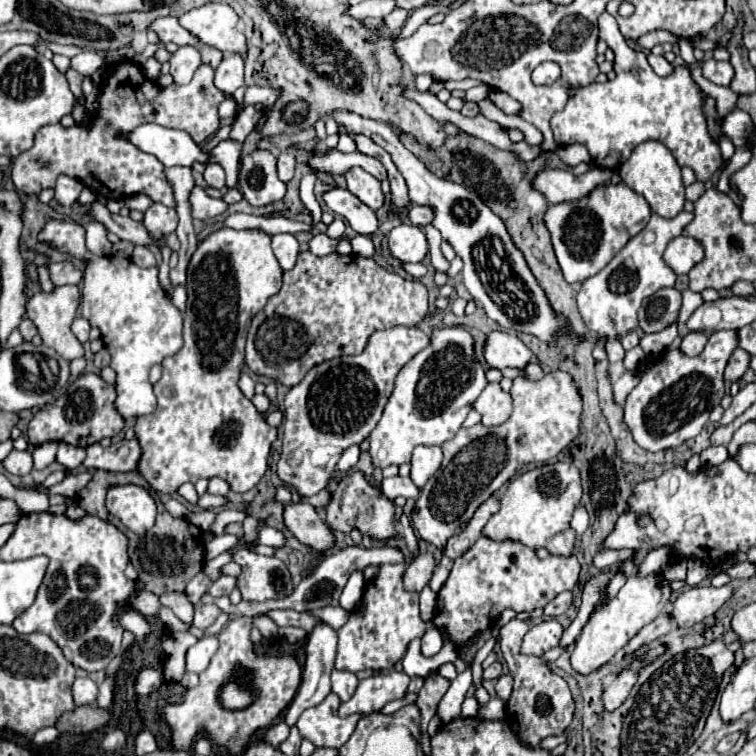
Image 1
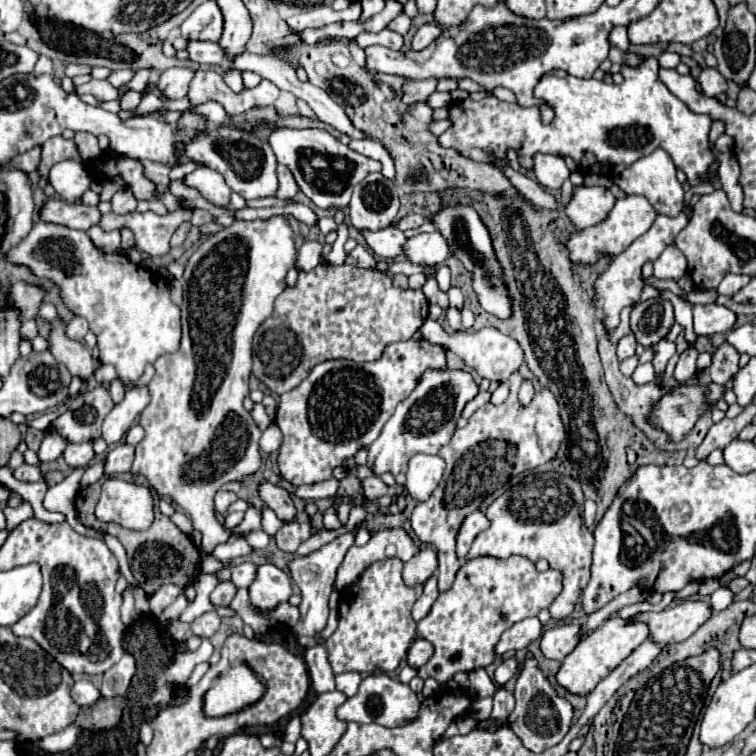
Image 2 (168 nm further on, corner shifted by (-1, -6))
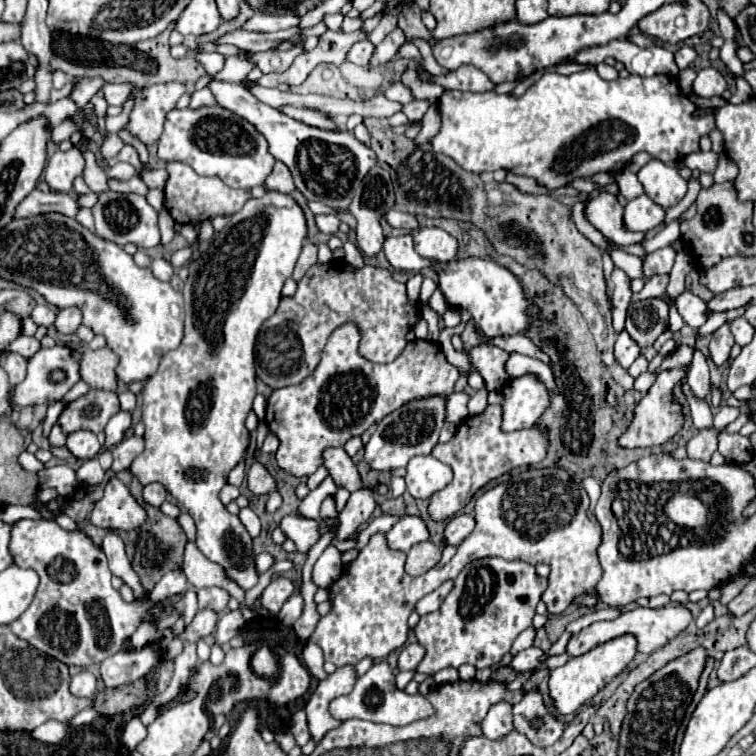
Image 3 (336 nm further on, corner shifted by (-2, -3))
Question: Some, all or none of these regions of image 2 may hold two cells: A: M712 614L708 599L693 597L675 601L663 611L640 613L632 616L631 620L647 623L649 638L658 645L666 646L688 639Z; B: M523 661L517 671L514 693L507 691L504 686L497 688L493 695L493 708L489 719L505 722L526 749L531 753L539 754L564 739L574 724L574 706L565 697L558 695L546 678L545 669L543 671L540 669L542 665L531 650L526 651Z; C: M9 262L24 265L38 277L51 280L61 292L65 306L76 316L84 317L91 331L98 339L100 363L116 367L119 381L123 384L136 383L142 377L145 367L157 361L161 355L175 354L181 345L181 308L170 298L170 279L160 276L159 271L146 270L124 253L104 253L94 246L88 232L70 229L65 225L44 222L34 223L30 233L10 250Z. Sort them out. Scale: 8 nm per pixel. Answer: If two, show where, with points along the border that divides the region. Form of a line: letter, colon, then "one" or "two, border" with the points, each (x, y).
A: one
B: two, border (513, 693), (514, 705), (506, 718), (506, 722)
C: one

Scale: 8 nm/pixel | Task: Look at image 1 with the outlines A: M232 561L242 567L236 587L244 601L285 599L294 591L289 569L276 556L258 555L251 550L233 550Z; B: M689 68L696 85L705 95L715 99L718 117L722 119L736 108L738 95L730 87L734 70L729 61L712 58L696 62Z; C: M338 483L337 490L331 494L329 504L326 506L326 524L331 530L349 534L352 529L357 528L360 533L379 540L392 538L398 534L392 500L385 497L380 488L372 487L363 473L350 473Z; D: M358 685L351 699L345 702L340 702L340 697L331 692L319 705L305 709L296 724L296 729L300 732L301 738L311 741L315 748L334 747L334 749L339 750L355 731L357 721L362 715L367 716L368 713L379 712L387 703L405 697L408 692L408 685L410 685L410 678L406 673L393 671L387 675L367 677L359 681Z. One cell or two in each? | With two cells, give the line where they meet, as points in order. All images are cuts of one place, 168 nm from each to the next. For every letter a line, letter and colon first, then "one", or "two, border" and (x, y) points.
A: one
B: two, border (701, 63), (701, 73), (708, 80), (719, 85), (729, 86)
C: one
D: two, border (340, 702), (337, 712), (341, 716), (353, 713), (362, 714)

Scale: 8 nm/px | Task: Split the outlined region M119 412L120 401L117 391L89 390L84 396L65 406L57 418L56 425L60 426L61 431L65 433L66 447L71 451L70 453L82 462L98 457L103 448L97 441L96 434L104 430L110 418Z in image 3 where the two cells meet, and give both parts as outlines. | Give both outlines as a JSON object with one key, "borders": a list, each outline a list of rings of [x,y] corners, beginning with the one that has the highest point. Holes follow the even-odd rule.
{"borders":[[[[89,390],[84,396],[65,406],[56,425],[60,426],[65,435],[77,430],[89,430],[97,434],[104,430],[110,418],[119,412],[117,391]]],[[[77,430],[66,435],[66,447],[79,462],[94,459],[103,449],[97,439],[96,433],[89,430]]]]}

